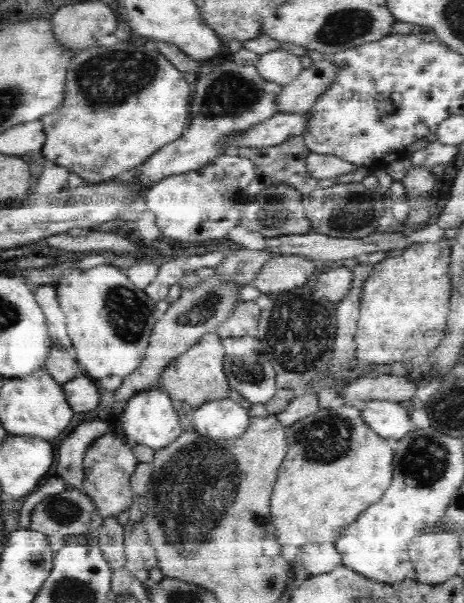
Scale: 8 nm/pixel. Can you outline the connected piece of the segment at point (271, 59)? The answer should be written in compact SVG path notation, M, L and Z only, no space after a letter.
M278 49L258 56L255 64L260 77L278 85L288 85L303 71L299 57Z

